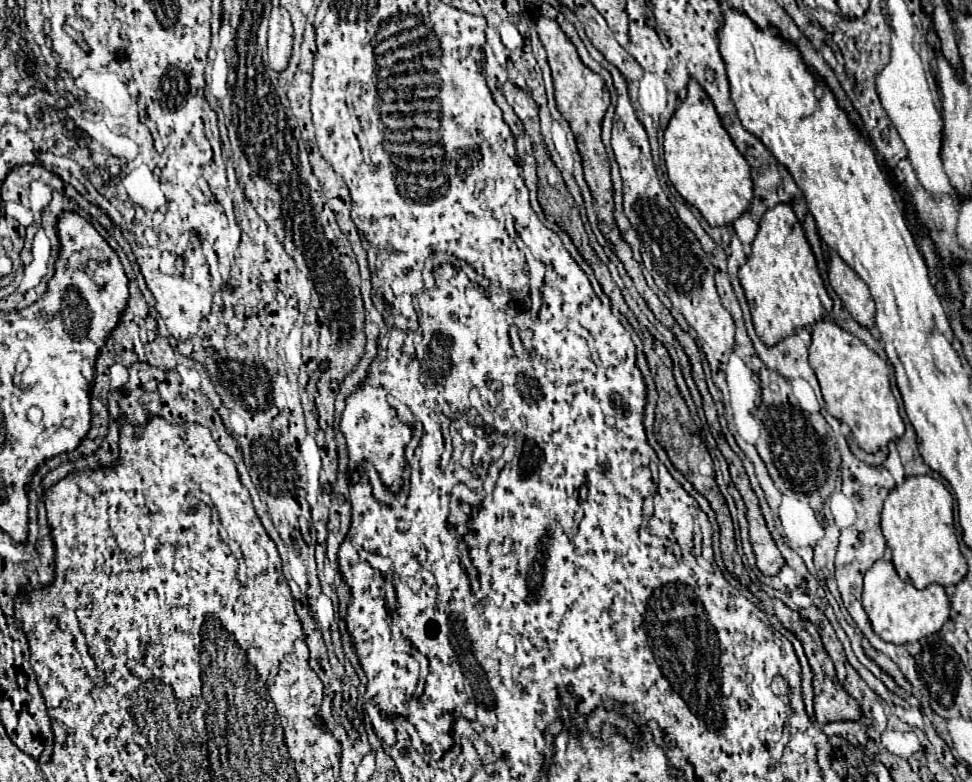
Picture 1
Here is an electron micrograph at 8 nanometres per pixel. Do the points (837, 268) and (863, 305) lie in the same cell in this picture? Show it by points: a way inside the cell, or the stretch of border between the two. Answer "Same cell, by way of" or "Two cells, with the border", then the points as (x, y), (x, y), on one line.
Same cell, by way of (850, 289)

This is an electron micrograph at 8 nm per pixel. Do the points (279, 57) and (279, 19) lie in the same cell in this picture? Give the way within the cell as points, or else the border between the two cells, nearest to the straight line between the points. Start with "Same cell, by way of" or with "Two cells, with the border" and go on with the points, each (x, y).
Same cell, by way of (274, 37)

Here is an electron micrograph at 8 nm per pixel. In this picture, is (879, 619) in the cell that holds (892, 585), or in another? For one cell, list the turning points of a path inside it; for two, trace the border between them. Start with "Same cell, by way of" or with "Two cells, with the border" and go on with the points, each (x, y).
Same cell, by way of (891, 603)

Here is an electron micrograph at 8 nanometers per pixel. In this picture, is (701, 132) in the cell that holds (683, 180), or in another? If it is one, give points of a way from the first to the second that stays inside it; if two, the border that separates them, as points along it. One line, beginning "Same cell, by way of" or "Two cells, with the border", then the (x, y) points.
Same cell, by way of (684, 154)

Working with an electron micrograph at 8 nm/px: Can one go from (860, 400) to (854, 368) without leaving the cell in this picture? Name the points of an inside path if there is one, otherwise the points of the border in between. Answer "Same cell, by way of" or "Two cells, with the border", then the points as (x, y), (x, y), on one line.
Same cell, by way of (860, 385)

